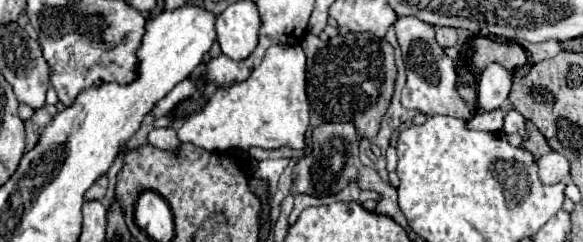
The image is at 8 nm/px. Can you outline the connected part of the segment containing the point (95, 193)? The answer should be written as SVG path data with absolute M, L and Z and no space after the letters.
M100 176L100 180L96 180L96 184L92 184L92 188L88 188L84 198L86 200L102 200L106 194L106 186L108 186L106 176Z

